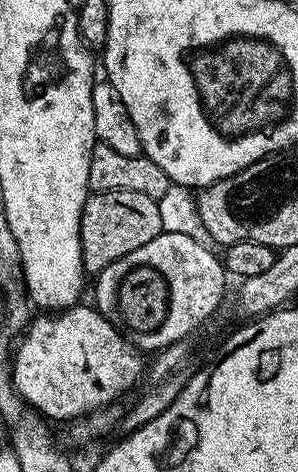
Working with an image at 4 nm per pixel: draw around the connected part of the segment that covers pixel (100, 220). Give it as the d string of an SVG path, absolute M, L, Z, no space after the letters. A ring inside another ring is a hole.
M111 190L101 194L89 193L84 201L80 217L80 243L84 269L89 275L98 276L114 260L150 244L162 232L161 217L157 199L142 196L142 192Z

